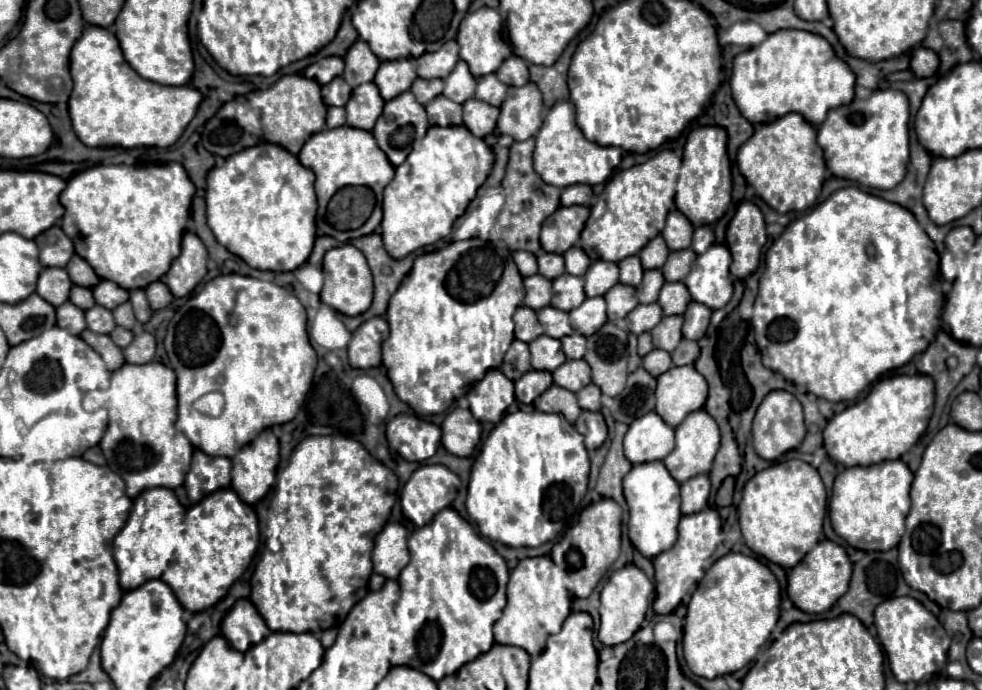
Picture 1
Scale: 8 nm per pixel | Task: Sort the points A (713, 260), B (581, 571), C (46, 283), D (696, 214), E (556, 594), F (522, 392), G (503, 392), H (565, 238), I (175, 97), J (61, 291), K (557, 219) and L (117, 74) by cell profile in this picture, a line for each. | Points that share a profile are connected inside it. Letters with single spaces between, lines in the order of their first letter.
A
B
C J
D
E
F
G
H K
I L

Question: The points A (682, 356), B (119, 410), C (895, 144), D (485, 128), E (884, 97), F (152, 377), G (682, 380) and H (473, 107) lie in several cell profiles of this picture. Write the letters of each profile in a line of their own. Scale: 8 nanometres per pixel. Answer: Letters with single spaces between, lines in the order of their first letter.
A
B F
C E
D H
G

